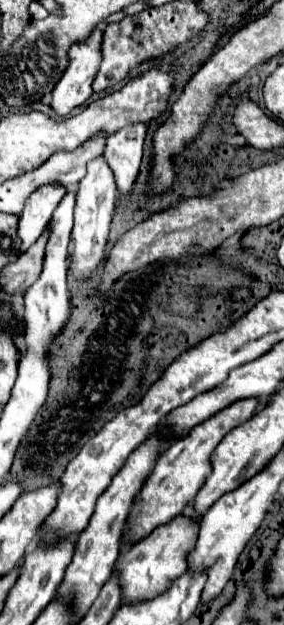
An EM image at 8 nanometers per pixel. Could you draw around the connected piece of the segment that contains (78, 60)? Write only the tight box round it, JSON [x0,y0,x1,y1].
[51,31,101,117]

